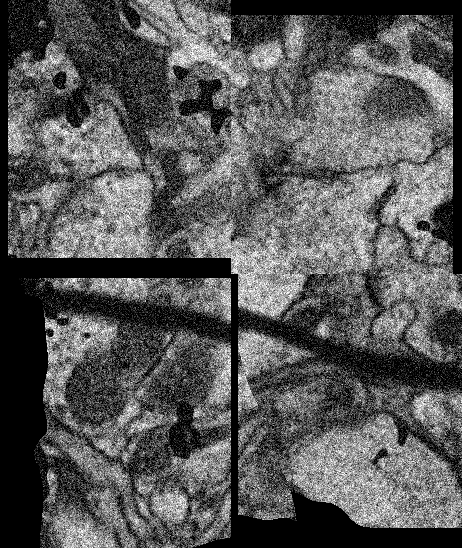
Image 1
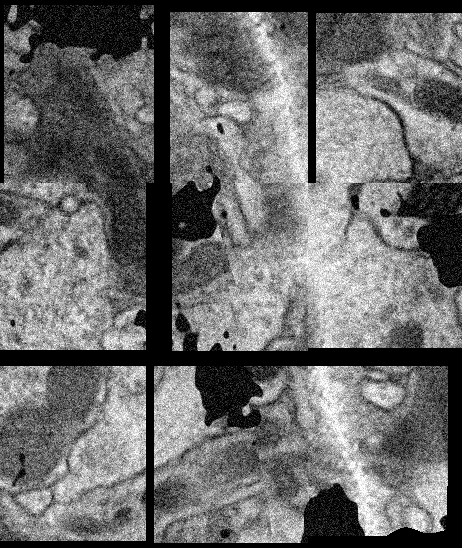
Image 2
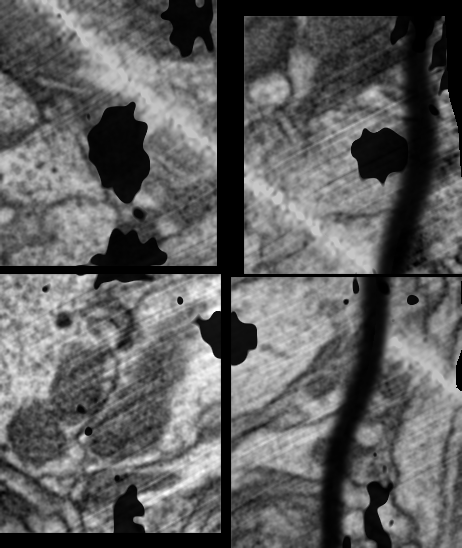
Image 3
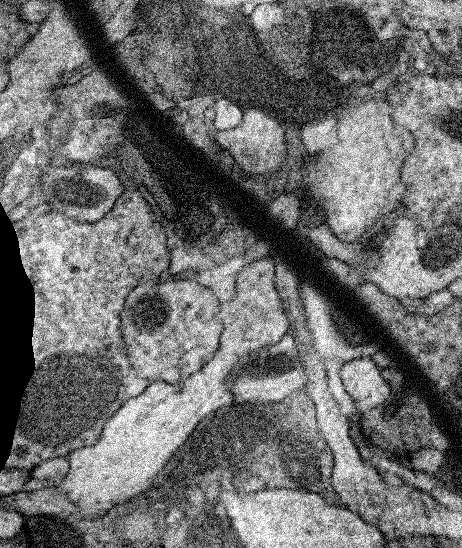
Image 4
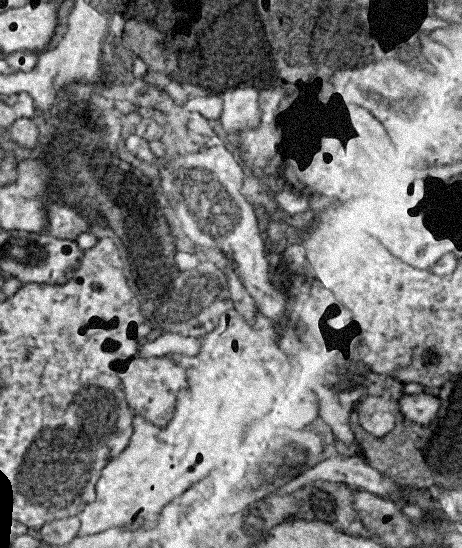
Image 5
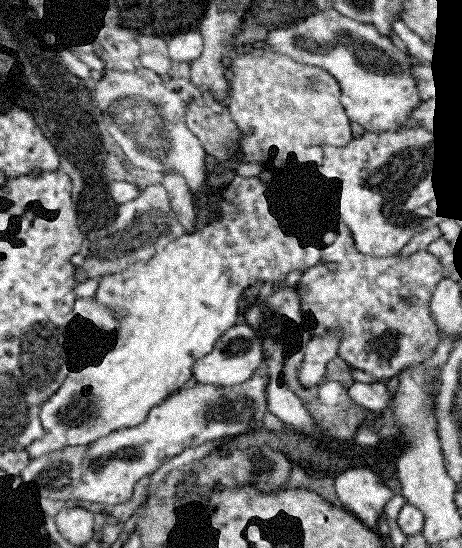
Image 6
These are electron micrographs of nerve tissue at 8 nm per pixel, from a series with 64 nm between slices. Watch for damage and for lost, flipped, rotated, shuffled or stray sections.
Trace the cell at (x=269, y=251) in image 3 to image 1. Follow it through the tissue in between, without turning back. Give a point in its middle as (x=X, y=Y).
(x=254, y=192)

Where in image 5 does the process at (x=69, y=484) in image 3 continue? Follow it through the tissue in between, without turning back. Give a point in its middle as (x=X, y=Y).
(x=62, y=531)

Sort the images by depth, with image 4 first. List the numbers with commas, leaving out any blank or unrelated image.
4, 5, 2, 6, 1, 3

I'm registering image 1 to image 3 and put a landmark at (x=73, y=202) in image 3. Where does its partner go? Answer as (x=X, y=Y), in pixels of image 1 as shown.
(x=113, y=174)

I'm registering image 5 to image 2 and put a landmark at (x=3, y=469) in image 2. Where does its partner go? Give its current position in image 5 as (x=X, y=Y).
(x=30, y=500)

